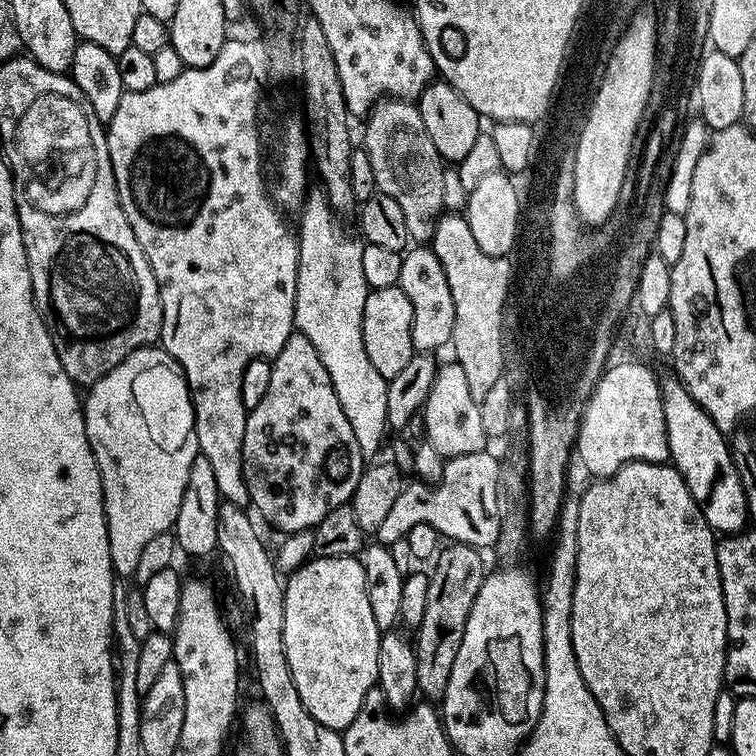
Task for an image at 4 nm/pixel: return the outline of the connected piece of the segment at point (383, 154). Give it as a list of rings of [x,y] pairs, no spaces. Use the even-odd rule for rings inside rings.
[[[388,98],[373,107],[363,124],[362,147],[366,154],[370,154],[377,189],[390,195],[401,206],[406,230],[413,241],[431,241],[436,221],[445,211],[442,174],[446,161],[438,154],[430,134],[426,134],[419,107],[406,100]]]

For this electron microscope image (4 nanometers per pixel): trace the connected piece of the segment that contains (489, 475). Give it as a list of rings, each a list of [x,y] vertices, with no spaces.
[[[485,450],[474,454],[451,457],[445,463],[442,478],[433,484],[428,482],[405,483],[403,490],[398,494],[398,502],[394,502],[390,514],[386,514],[382,526],[378,526],[378,530],[374,533],[375,539],[379,543],[396,546],[399,540],[401,543],[407,537],[410,526],[429,524],[434,526],[434,530],[439,532],[441,537],[447,538],[449,541],[468,544],[470,547],[479,550],[491,549],[498,538],[498,526],[500,525],[500,515],[498,514],[500,462],[495,455],[492,457],[490,452]]]

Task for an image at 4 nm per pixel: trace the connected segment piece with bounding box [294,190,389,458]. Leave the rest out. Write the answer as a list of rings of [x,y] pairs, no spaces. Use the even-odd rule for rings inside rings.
[[[309,191],[300,210],[294,328],[314,342],[322,366],[326,366],[326,374],[330,374],[334,394],[338,394],[346,427],[352,432],[352,438],[358,442],[364,457],[372,458],[384,440],[384,432],[389,431],[386,414],[388,381],[374,370],[370,358],[366,358],[362,338],[364,303],[370,291],[362,274],[364,244],[340,233],[336,225],[337,213],[332,211],[323,191]]]

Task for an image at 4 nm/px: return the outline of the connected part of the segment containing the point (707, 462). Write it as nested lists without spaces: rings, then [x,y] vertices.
[[[668,374],[660,380],[662,394],[662,410],[666,418],[666,438],[668,439],[668,455],[672,467],[682,474],[694,502],[702,510],[706,522],[717,534],[735,534],[745,531],[749,523],[748,503],[744,493],[744,483],[736,469],[732,457],[732,449],[725,433],[690,398],[690,394],[682,386],[675,375]]]

